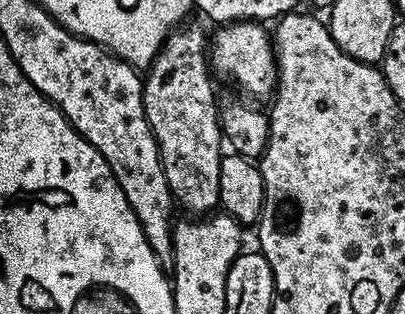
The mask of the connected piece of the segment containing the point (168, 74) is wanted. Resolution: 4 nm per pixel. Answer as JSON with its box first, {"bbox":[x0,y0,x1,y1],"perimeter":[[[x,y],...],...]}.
{"bbox":[143,24,225,216],"perimeter":[[[183,24],[172,30],[168,38],[163,41],[163,47],[159,49],[158,56],[152,60],[149,69],[146,71],[145,77],[143,78],[143,107],[145,108],[147,123],[153,132],[155,143],[159,149],[161,168],[165,172],[165,180],[171,189],[172,199],[174,199],[178,205],[180,202],[180,204],[191,213],[188,215],[207,216],[219,206],[219,181],[221,180],[221,160],[225,153],[225,139],[223,136],[223,128],[219,124],[220,107],[217,105],[217,102],[215,106],[215,90],[211,87],[211,82],[213,83],[213,74],[209,69],[209,38],[206,33],[203,35],[201,27],[187,25],[188,24]]]}

